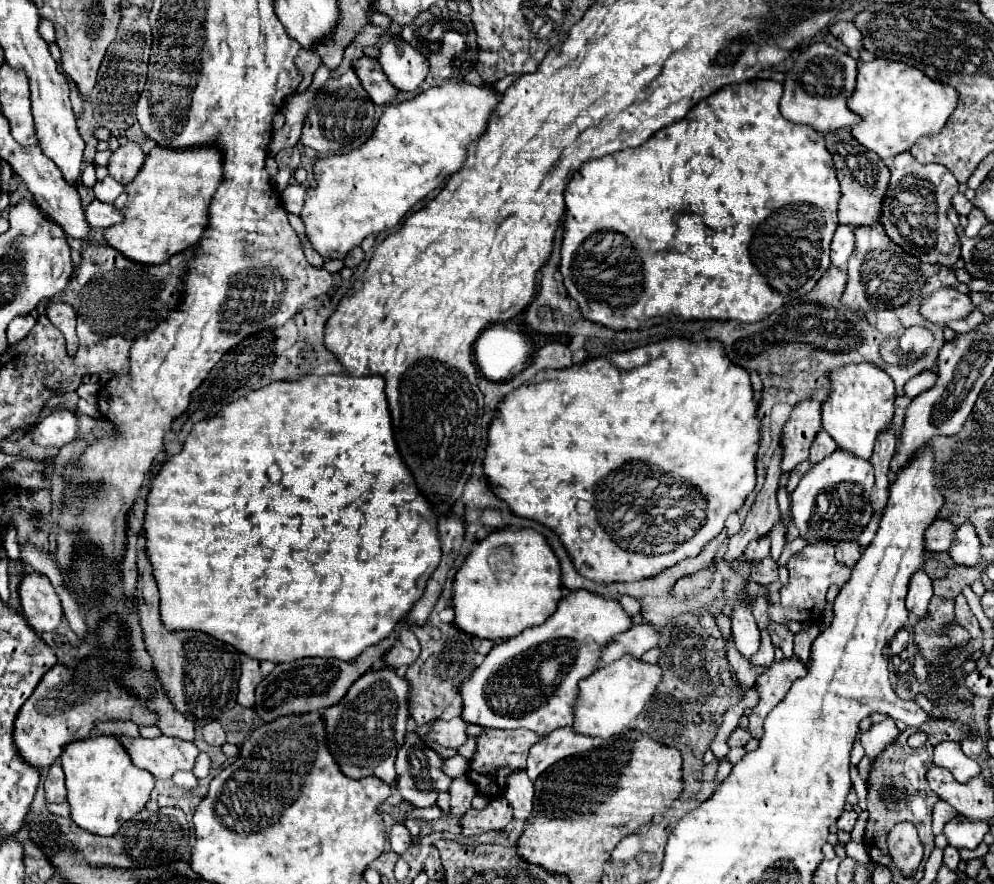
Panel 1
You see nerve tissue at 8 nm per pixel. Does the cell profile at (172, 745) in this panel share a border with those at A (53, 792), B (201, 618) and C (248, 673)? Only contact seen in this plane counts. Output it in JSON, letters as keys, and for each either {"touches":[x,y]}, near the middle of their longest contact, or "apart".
{"A":"apart","B":"apart","C":"apart"}

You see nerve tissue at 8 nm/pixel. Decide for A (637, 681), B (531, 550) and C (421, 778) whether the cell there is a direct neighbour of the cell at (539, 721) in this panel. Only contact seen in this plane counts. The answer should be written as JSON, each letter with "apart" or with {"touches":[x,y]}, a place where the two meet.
{"A":{"touches":[578,692]},"B":{"touches":[531,626]},"C":"apart"}

